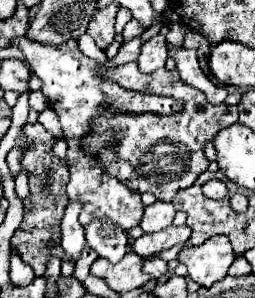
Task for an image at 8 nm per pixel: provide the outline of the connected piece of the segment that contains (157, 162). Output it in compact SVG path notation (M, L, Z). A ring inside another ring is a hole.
M126 63L120 67L112 67L112 69L104 69L98 73L104 79L112 80L122 87L148 93L152 95L166 95L166 97L174 97L174 99L182 99L184 101L184 111L178 111L176 115L116 115L114 111L104 111L100 115L96 115L96 119L92 121L92 131L88 131L88 135L84 135L84 139L80 141L80 147L84 147L84 151L92 151L92 155L96 155L96 159L100 159L100 165L104 167L104 171L108 171L108 175L120 179L120 183L124 183L130 191L136 193L146 193L150 191L152 195L156 195L156 199L160 201L172 201L174 195L178 193L178 189L190 187L196 177L208 169L208 159L204 155L204 143L212 141L214 135L236 123L238 121L238 109L236 107L228 107L228 105L212 105L206 101L206 95L202 91L196 91L194 87L188 87L176 69L168 71L168 69L160 69L154 71L150 75L142 75L138 69L138 63ZM96 123L108 123L108 131L98 131Z

